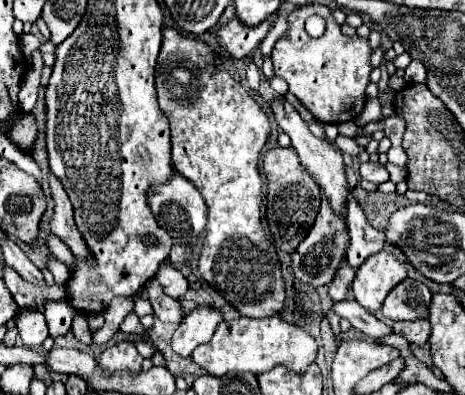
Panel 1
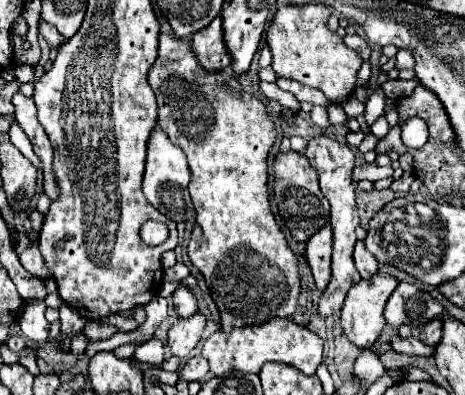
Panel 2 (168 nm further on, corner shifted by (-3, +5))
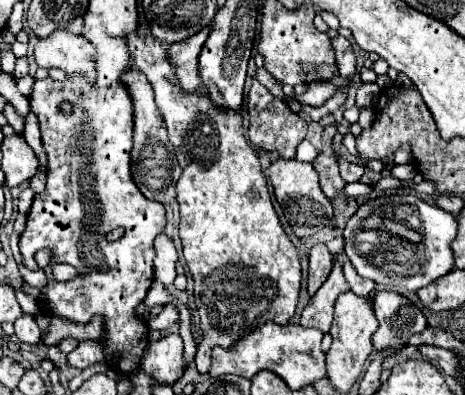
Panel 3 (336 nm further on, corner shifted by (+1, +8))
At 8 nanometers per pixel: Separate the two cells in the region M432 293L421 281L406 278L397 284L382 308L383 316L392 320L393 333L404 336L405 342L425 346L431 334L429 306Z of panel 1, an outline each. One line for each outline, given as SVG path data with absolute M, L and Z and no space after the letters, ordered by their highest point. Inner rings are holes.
M406 278L389 292L380 310L393 322L428 319L431 299L432 293L427 285Z
M429 319L394 322L393 333L404 336L405 342L425 346L431 334Z

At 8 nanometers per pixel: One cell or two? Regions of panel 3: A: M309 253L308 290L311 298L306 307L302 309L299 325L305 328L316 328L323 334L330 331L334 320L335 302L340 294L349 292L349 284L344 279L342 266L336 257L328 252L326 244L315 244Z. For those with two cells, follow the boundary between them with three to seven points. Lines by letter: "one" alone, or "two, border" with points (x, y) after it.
A: two, border (335, 260), (327, 278), (311, 297)

